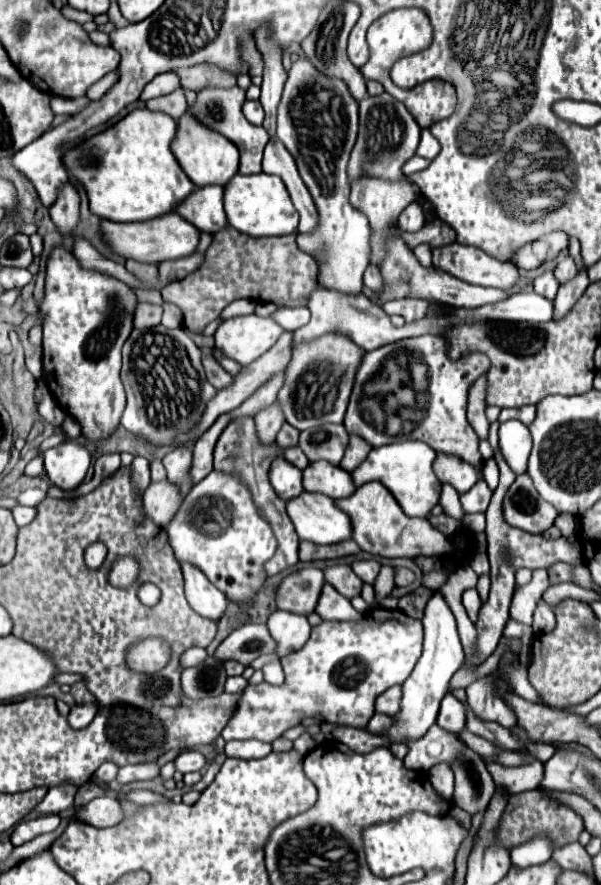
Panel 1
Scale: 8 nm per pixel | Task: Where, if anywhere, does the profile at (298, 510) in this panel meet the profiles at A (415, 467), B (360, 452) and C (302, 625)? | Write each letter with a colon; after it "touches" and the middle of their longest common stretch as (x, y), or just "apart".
A: apart
B: apart
C: apart

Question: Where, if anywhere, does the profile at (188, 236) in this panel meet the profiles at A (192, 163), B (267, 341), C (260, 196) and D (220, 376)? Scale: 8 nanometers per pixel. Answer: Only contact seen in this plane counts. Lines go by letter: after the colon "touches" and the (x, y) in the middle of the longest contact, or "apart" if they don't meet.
A: apart
B: apart
C: apart
D: apart

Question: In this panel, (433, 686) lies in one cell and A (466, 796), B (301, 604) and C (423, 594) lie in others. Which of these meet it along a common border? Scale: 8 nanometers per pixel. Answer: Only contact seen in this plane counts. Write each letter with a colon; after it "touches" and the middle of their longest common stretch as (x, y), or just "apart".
A: touches (422, 736)
B: apart
C: touches (426, 604)

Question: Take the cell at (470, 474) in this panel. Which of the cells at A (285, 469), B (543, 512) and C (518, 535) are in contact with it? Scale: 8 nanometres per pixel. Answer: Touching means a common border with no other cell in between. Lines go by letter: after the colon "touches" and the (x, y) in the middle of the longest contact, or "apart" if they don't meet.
A: apart
B: apart
C: apart

